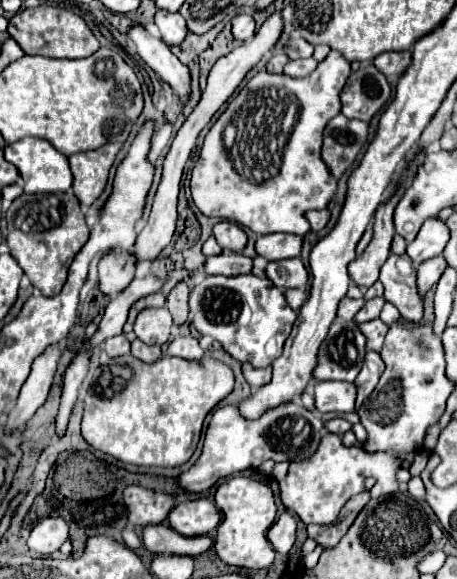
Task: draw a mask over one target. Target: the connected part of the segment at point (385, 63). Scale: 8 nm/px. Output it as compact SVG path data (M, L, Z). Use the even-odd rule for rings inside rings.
M398 51L398 53L386 53L378 55L378 59L372 61L386 77L400 77L412 63L410 51Z

